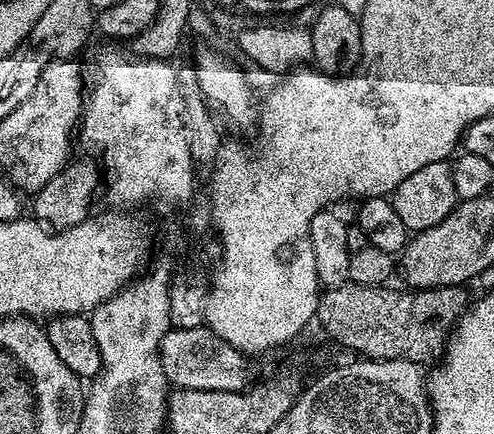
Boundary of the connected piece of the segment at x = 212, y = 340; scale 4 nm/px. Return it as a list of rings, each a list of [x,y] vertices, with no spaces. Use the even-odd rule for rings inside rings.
[[[203,324],[196,328],[171,329],[164,336],[160,344],[160,360],[164,364],[166,381],[171,387],[183,390],[219,390],[220,392],[242,392],[247,389],[250,382],[250,366],[247,355],[242,354],[228,340],[220,340],[216,332],[212,332],[209,326]]]

